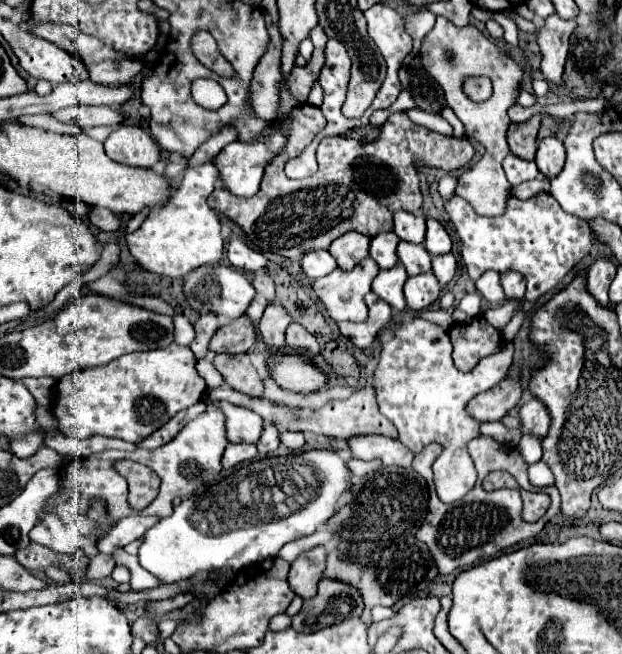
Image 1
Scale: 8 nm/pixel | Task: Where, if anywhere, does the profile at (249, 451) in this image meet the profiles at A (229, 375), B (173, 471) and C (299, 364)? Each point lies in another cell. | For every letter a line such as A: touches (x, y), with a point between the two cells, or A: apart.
A: apart
B: touches (221, 458)
C: apart

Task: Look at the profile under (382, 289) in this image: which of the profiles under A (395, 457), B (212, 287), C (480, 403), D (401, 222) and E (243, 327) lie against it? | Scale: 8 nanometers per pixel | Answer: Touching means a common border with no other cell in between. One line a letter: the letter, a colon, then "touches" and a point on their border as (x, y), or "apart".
A: apart
B: apart
C: apart
D: apart
E: apart

